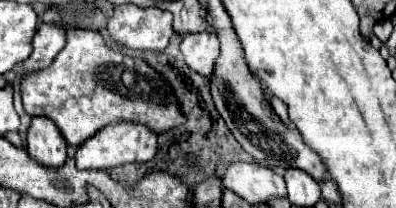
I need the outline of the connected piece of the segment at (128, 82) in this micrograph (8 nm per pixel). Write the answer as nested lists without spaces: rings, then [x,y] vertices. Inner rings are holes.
[[[68,27],[66,39],[66,47],[50,67],[20,77],[20,95],[24,111],[54,121],[70,145],[84,143],[112,121],[140,121],[156,133],[184,123],[170,85],[142,59],[108,49],[96,31]]]

